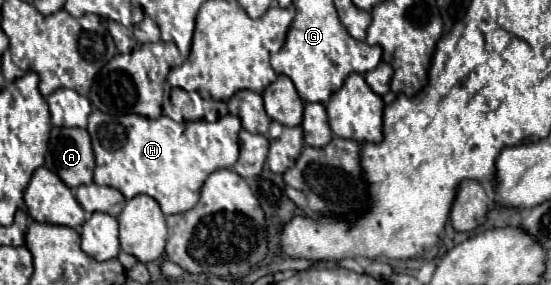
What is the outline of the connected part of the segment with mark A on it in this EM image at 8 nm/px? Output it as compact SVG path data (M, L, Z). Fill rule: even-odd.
M54 126L44 166L58 174L60 180L70 188L92 184L94 152L90 134L84 128Z

